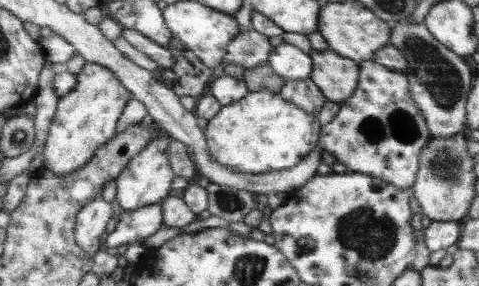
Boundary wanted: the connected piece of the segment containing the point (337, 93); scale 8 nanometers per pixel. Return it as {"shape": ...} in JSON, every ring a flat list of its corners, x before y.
{"shape":[[311,49,310,81,324,95,325,100,343,102,355,90,358,79,358,68,355,62,333,51,315,51]]}

